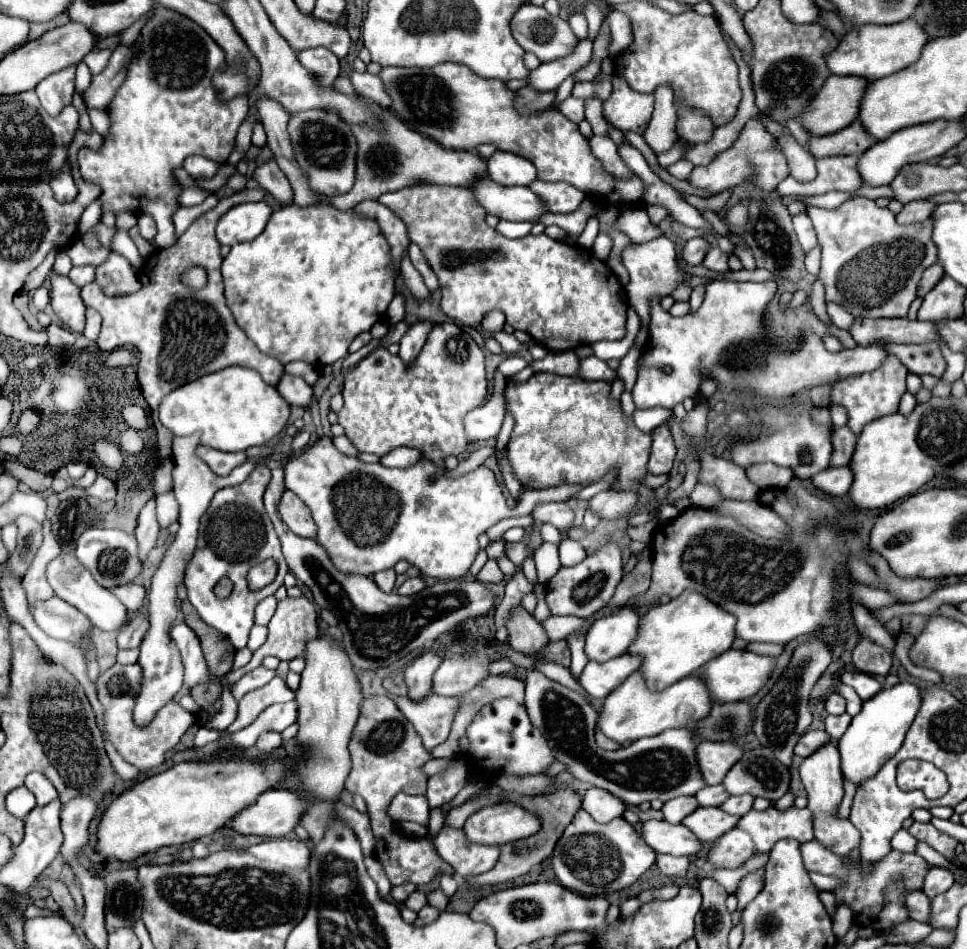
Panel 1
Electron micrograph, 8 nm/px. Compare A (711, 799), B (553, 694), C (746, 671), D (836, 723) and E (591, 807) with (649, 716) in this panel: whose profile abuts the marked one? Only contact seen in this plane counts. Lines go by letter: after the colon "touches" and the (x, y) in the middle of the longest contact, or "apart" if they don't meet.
A: apart
B: touches (661, 732)
C: touches (705, 686)
D: apart
E: apart

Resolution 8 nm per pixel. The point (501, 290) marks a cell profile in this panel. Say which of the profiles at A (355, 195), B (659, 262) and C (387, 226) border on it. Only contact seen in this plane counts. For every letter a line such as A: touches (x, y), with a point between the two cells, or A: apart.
A: touches (448, 184)
B: touches (626, 295)
C: touches (397, 217)

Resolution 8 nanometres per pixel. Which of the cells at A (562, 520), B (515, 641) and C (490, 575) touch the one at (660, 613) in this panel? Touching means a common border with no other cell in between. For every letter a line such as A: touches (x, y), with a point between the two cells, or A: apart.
A: apart
B: apart
C: apart

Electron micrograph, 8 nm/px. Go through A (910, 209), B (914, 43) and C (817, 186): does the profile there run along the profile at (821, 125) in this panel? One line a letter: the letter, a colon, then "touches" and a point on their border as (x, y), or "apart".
A: apart
B: touches (852, 75)
C: apart

